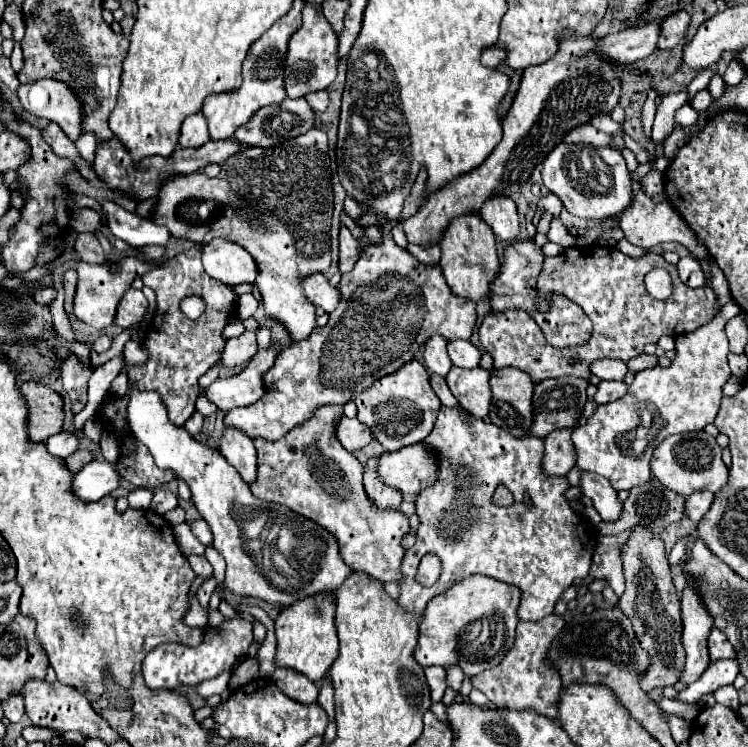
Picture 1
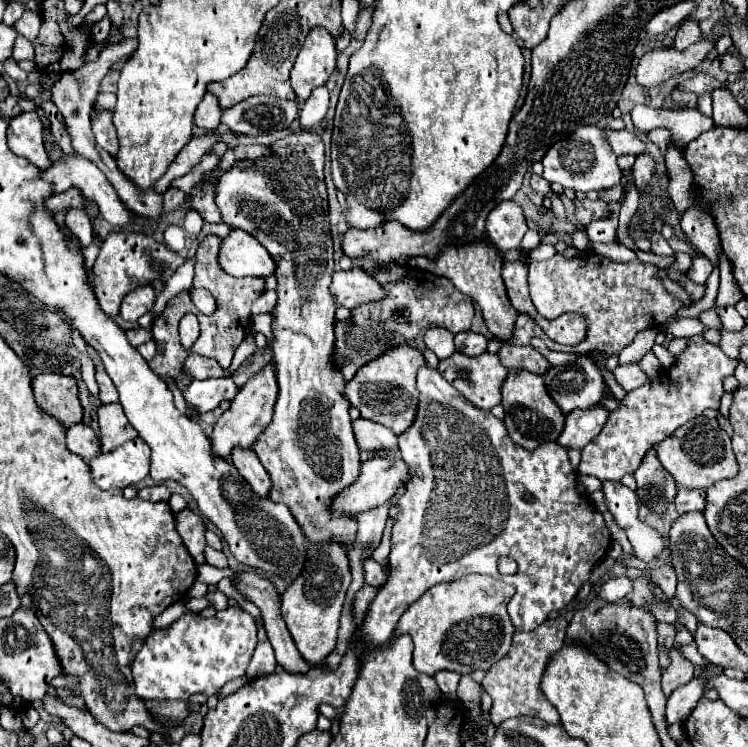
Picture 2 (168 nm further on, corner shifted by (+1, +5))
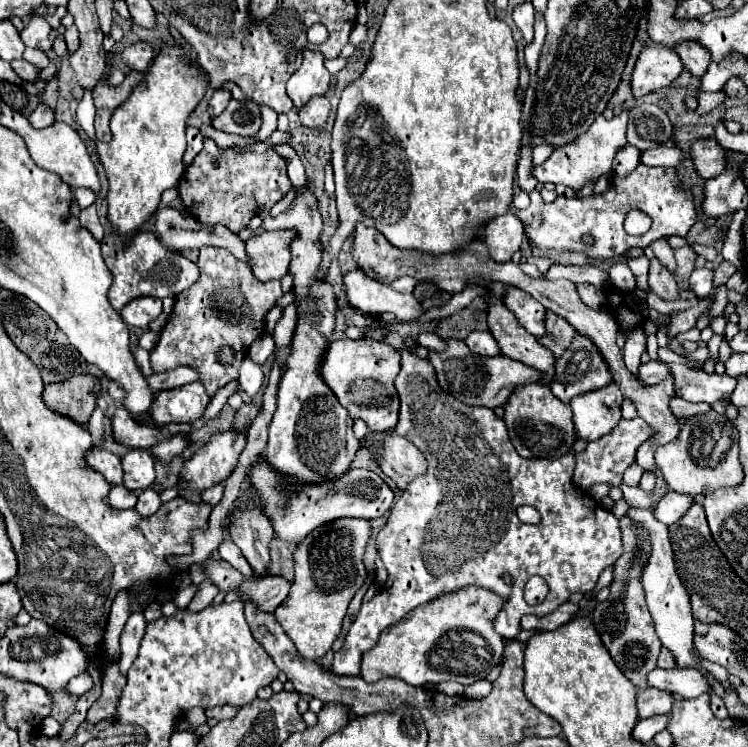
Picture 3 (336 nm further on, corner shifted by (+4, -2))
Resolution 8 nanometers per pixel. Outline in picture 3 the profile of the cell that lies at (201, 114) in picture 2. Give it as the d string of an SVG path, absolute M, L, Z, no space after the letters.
M217 89L217 91L213 93L211 101L209 101L209 115L217 115L217 113L221 113L221 111L227 107L229 99L231 99L231 93L229 93L229 91L225 91L225 89Z

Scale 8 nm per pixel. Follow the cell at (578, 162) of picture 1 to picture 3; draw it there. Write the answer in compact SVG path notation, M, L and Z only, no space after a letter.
M625 109L621 115L613 117L613 119L605 119L603 115L599 115L593 125L589 127L587 133L583 133L575 143L569 143L569 145L563 145L559 149L553 151L553 155L543 163L543 165L537 165L533 167L533 175L539 183L553 183L553 185L567 185L575 191L579 191L585 183L593 181L593 179L599 179L601 175L609 173L611 171L611 163L613 163L613 157L615 153L627 145L625 141L625 125L627 125L627 117L629 117L629 111Z

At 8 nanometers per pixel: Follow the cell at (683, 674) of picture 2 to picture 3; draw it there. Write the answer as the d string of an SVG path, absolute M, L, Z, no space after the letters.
M637 689L637 713L639 719L647 719L653 715L663 715L669 713L673 705L673 695L657 689Z

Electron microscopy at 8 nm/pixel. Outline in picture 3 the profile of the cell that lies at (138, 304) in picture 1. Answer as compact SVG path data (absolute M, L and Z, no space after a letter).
M137 297L137 299L133 299L131 303L127 303L125 309L121 309L121 315L123 315L123 321L125 321L127 325L147 329L147 325L149 325L151 321L155 321L161 311L163 311L161 299Z

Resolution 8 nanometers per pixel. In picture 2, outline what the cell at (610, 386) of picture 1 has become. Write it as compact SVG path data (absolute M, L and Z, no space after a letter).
M628 364L628 366L618 366L614 372L614 378L616 378L616 382L626 390L626 392L630 392L630 390L634 390L636 386L640 386L640 384L644 384L646 380L648 380L648 376L638 368L638 364Z

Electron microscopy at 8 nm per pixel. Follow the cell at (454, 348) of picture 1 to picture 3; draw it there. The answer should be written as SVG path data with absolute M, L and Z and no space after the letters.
M473 331L473 333L469 333L469 337L465 339L465 343L477 355L489 355L489 357L493 357L493 355L501 353L495 337L489 331Z

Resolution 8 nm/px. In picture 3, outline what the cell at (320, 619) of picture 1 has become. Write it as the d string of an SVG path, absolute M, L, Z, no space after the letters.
M335 519L309 533L295 549L295 579L287 599L275 609L275 617L285 633L295 643L297 651L311 661L321 659L341 633L341 623L355 593L367 579L363 563L365 545L371 535L369 521L349 519L351 525L341 525L343 519Z

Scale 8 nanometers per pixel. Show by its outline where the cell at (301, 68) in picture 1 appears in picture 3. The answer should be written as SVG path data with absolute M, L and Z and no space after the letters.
M303 51L301 67L287 81L287 95L295 107L303 107L311 97L325 95L329 89L331 75L323 67L323 57L319 51Z

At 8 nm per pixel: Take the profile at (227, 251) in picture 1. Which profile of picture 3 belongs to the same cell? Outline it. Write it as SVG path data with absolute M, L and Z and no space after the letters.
M283 229L247 239L249 267L259 281L281 279L287 275L291 263L289 245L297 239L297 235L299 233L295 229Z

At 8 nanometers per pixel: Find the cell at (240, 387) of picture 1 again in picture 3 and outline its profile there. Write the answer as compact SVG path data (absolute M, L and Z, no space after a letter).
M199 381L167 391L157 391L151 407L141 415L137 415L135 419L137 423L145 423L145 425L197 421L203 415L209 399L211 397L207 395L205 387Z

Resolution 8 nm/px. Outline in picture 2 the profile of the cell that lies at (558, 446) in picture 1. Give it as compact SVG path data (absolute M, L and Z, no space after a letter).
M588 408L588 410L572 410L572 414L566 416L564 430L558 436L558 444L562 448L576 448L582 450L602 428L602 424L608 418L608 410L604 408Z

